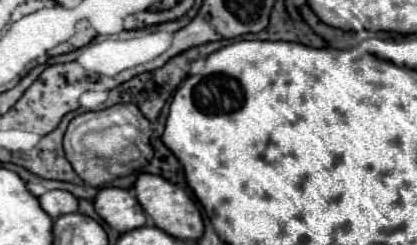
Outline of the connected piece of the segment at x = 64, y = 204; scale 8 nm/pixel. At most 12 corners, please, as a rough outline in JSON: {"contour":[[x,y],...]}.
{"contour":[[65,190],[39,196],[41,208],[55,220],[77,212],[77,198]]}

